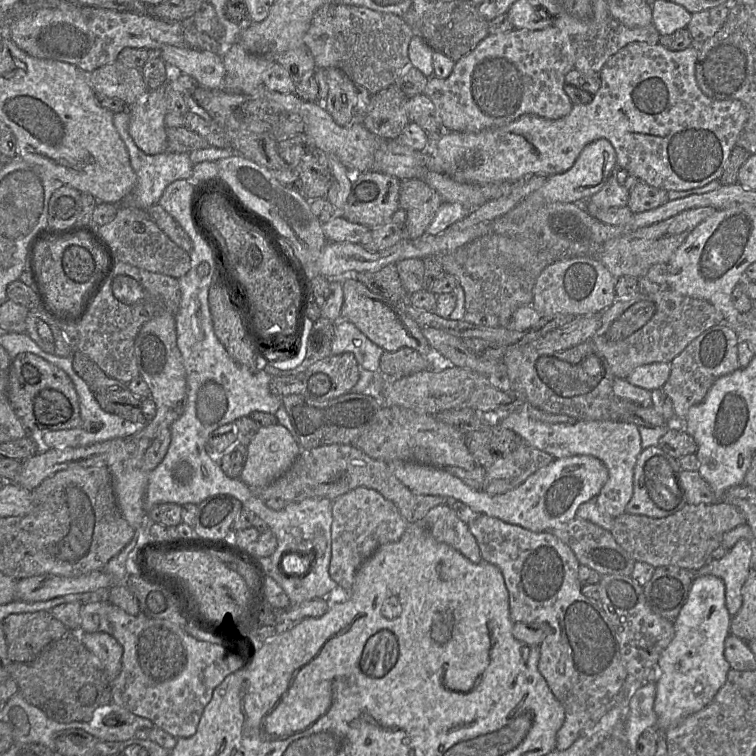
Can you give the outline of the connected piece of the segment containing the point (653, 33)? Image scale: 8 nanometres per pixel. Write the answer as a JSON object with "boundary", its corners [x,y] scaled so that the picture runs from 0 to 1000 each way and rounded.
{"boundary":[[[806,24],[794,37],[757,50],[761,70],[759,90],[779,102],[794,104],[799,85],[820,65],[839,56],[870,58],[873,45],[864,32],[832,37]]]}

